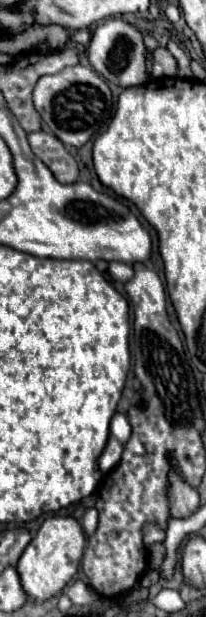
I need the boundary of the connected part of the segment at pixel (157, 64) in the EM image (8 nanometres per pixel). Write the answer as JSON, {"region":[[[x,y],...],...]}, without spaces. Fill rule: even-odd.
{"region":[[[157,47],[155,51],[151,51],[151,61],[153,61],[151,75],[155,79],[159,79],[159,77],[177,77],[177,63],[165,47]]]}

